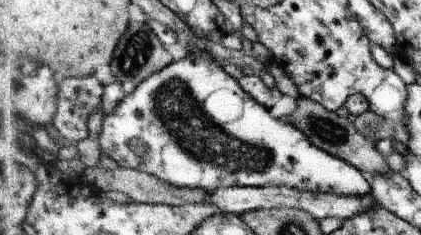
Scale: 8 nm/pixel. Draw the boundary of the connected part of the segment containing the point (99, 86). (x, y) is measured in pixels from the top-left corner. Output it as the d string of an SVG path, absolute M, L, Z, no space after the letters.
M94 75L69 77L60 82L60 85L59 111L55 125L66 143L76 144L91 135L89 117L103 105L105 85Z

